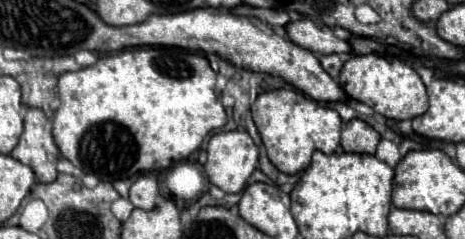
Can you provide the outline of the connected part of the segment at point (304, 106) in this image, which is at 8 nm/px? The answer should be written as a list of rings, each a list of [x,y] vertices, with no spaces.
[[[277,89],[261,93],[251,105],[251,113],[267,149],[269,161],[281,173],[295,175],[309,167],[311,155],[315,151],[331,155],[339,147],[339,137],[343,129],[339,113],[329,107],[321,107],[317,101],[305,97],[305,93],[297,89]]]

